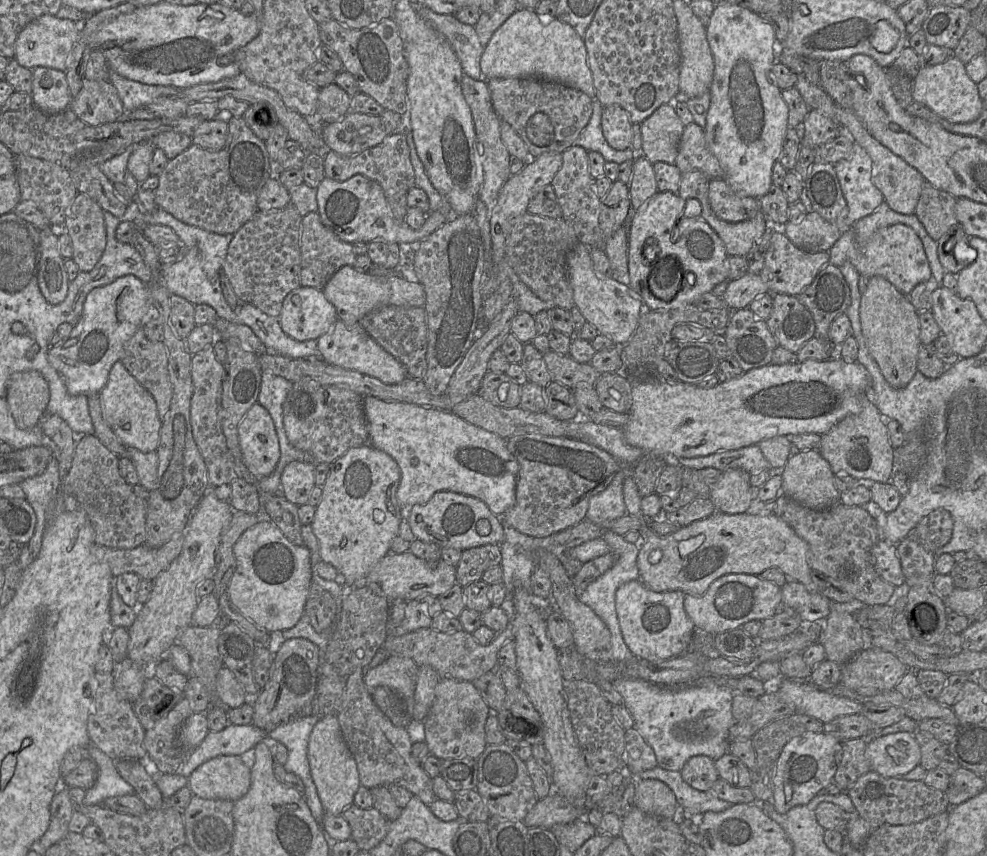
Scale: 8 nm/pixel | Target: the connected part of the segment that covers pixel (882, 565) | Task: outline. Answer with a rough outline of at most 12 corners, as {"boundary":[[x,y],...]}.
{"boundary":[[880,539],[871,550],[876,572],[905,587],[897,545]]}

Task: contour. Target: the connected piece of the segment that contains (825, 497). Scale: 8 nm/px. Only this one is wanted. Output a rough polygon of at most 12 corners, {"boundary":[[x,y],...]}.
{"boundary":[[818,450],[783,467],[782,492],[811,510],[840,503]]}

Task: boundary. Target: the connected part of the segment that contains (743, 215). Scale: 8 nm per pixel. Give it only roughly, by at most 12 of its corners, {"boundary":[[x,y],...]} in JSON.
{"boundary":[[724,179],[710,180],[714,214],[729,223],[753,219],[759,199],[737,195]]}

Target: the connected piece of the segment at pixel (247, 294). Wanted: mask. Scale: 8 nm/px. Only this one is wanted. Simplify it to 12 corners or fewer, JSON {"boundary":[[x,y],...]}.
{"boundary":[[257,211],[223,269],[241,303],[279,318],[300,284],[302,216]]}

